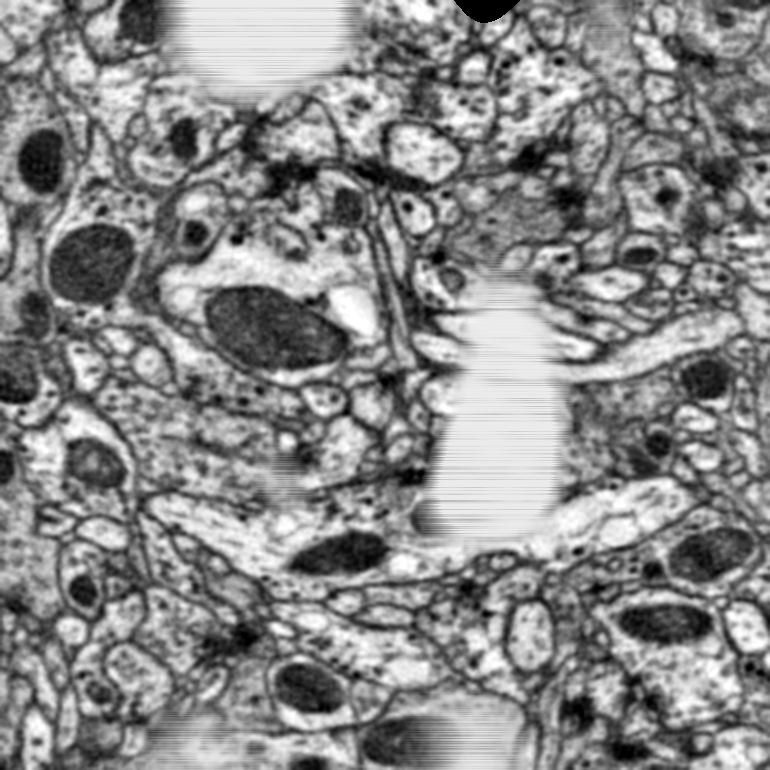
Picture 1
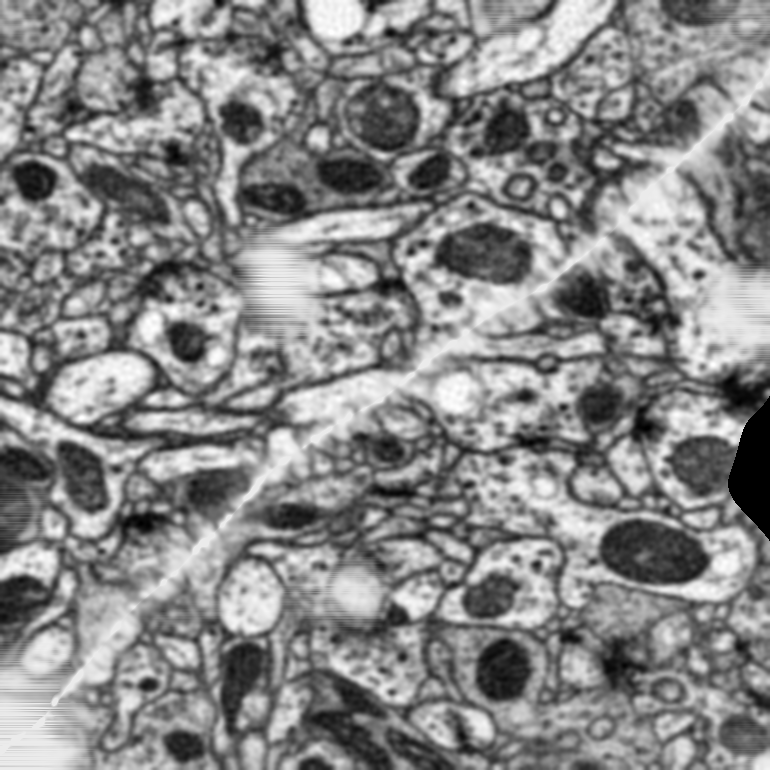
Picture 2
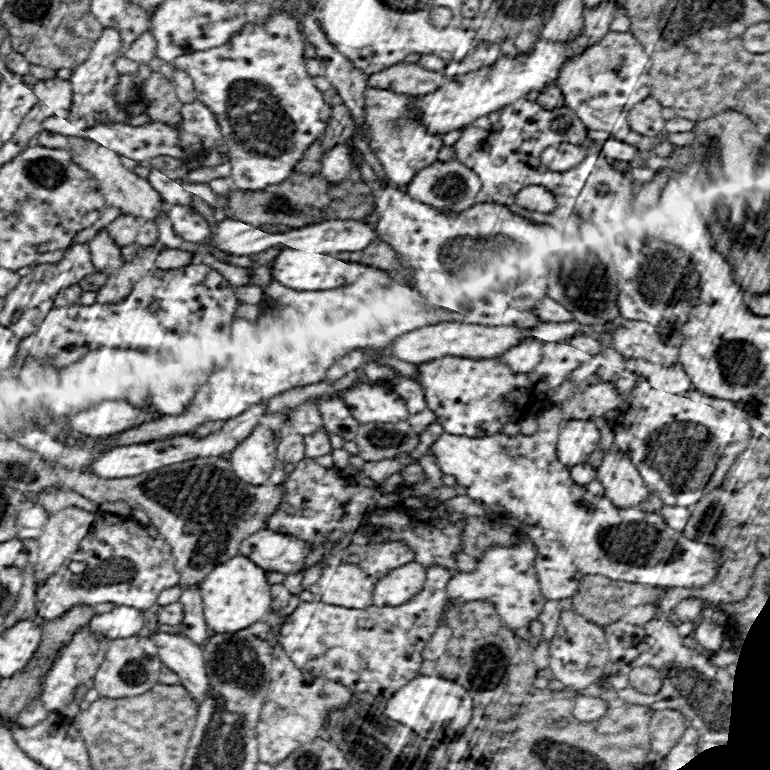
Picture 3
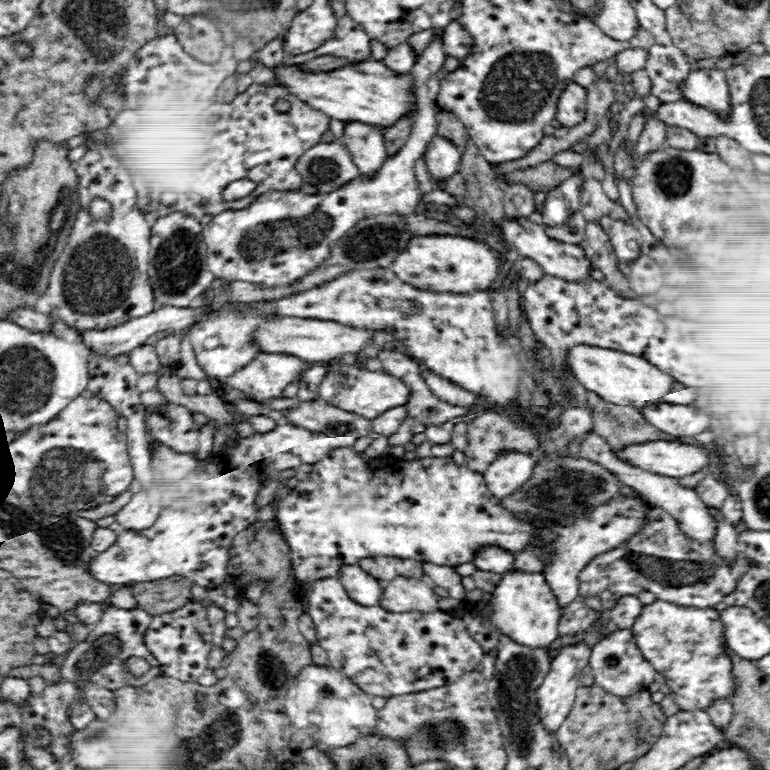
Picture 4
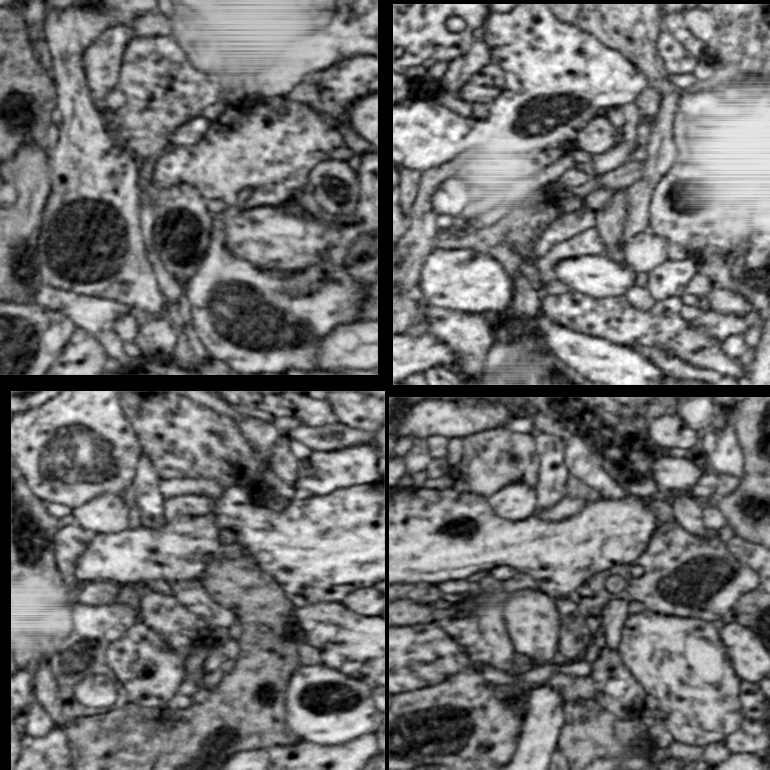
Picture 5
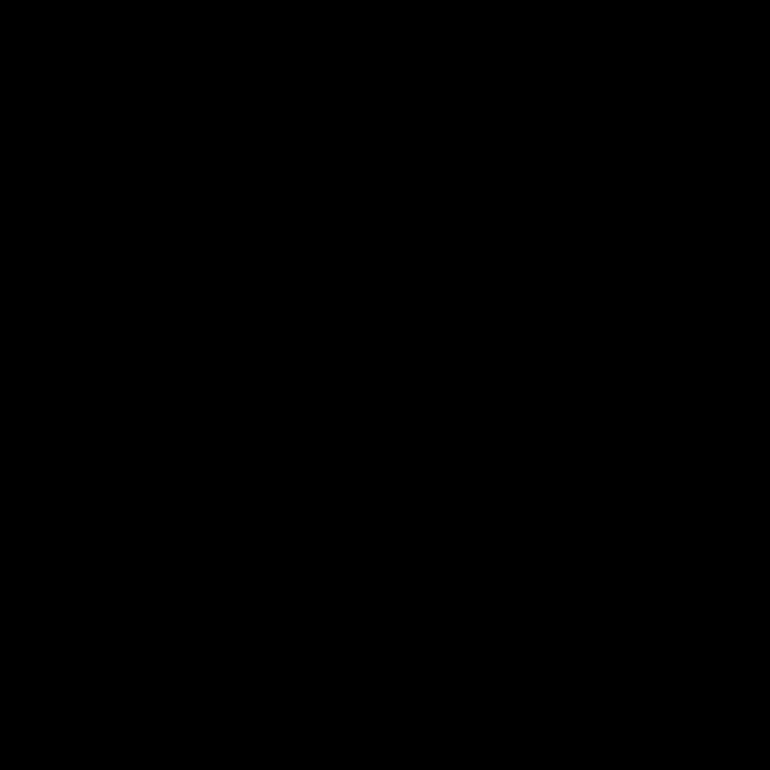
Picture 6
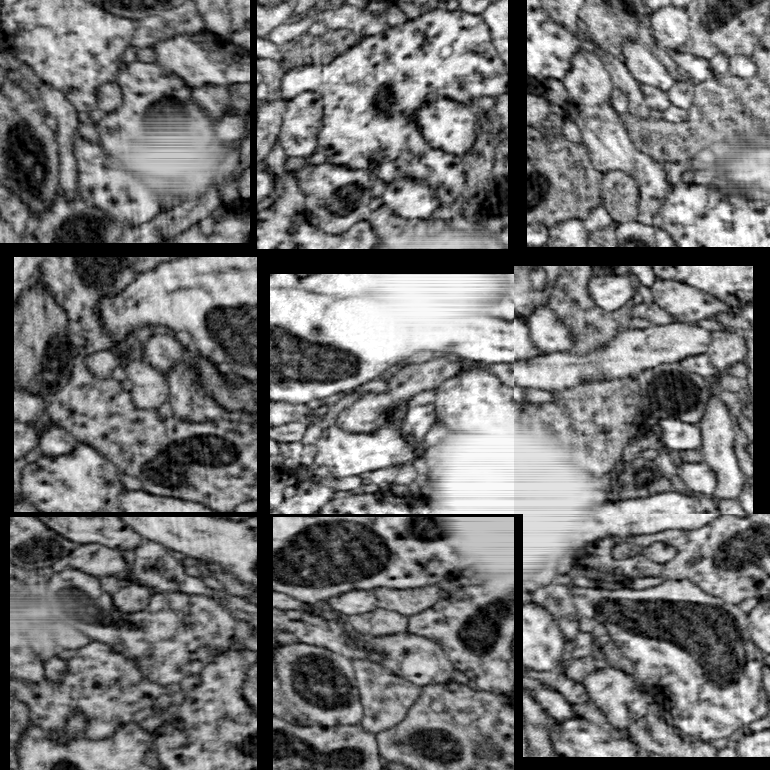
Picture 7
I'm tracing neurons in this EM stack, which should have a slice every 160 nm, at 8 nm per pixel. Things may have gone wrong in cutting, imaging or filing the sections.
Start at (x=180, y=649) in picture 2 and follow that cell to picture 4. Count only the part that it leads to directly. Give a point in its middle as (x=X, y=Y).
(x=556, y=695)

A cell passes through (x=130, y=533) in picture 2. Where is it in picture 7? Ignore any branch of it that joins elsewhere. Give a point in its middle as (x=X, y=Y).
(x=737, y=558)

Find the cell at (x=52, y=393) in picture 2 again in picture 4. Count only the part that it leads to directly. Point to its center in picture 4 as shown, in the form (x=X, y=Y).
(x=630, y=382)

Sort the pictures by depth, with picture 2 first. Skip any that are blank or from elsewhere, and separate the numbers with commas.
2, 3, 4, 5, 1, 7

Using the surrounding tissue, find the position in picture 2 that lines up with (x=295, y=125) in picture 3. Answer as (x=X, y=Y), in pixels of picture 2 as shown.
(x=278, y=115)

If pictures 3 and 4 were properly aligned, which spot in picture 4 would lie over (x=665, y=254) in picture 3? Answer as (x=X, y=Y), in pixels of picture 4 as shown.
(x=101, y=255)

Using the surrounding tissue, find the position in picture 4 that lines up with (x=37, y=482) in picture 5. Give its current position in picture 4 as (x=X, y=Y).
(x=41, y=510)

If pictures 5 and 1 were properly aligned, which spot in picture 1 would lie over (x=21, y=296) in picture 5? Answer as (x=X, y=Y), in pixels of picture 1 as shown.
(x=31, y=321)

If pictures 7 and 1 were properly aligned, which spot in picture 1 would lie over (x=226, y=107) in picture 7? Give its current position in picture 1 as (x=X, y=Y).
(x=234, y=113)

